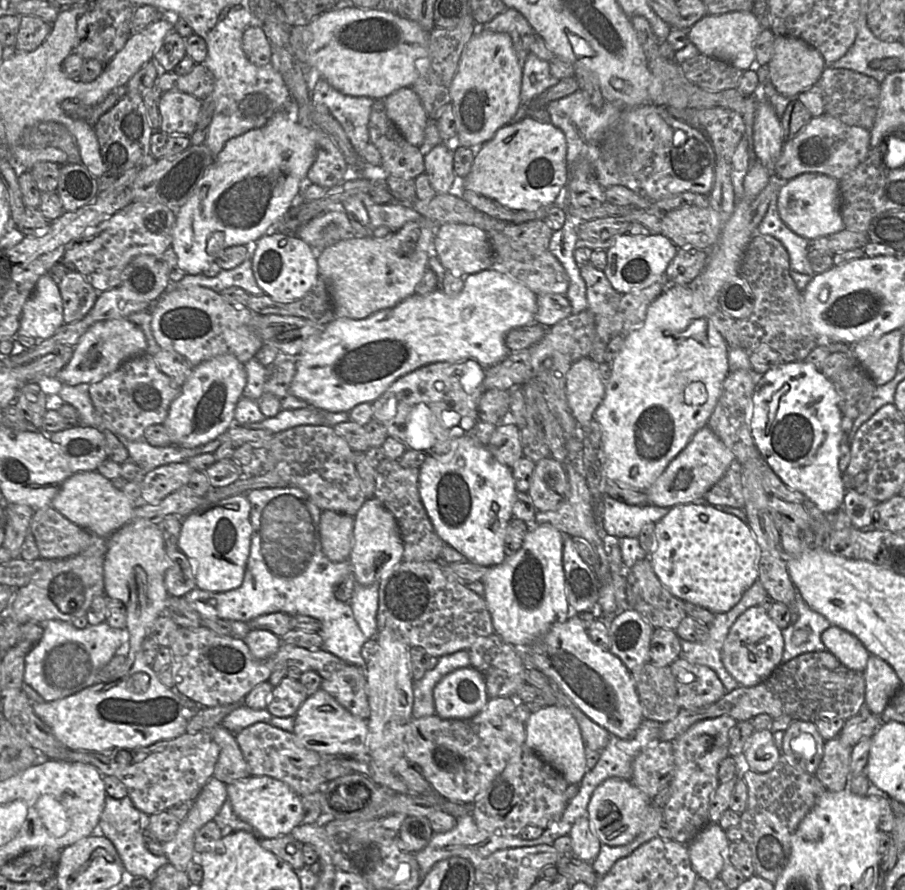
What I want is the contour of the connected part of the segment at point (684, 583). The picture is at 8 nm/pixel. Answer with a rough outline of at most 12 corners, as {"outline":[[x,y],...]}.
{"outline":[[693,502],[648,556],[676,598],[714,614],[758,580],[746,521]]}

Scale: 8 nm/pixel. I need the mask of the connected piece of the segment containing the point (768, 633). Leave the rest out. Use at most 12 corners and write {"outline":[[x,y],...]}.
{"outline":[[759,606],[733,623],[721,651],[743,687],[782,664],[782,630]]}

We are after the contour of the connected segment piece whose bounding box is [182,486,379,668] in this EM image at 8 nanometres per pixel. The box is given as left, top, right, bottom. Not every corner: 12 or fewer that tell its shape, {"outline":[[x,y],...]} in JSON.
{"outline":[[295,486],[257,488],[241,586],[182,597],[201,617],[314,617],[322,649],[365,668],[378,583],[320,540],[322,510]]}

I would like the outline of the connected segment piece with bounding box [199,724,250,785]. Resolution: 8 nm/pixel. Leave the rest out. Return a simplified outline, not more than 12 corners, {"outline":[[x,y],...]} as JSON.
{"outline":[[207,732],[220,748],[213,777],[226,785],[250,777],[236,734]]}

